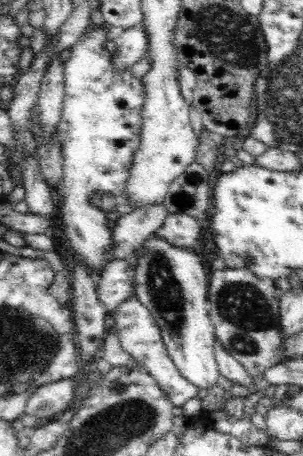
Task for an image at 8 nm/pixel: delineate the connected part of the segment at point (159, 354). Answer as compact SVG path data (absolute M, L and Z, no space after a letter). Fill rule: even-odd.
M126 299L122 301L114 310L114 320L112 321L114 331L118 333L120 345L123 350L137 360L145 371L156 380L159 388L167 395L169 402L175 407L183 407L189 399L198 395L198 388L192 385L177 370L174 362L169 358L169 354L161 339L160 329L155 322L151 312L137 299Z

